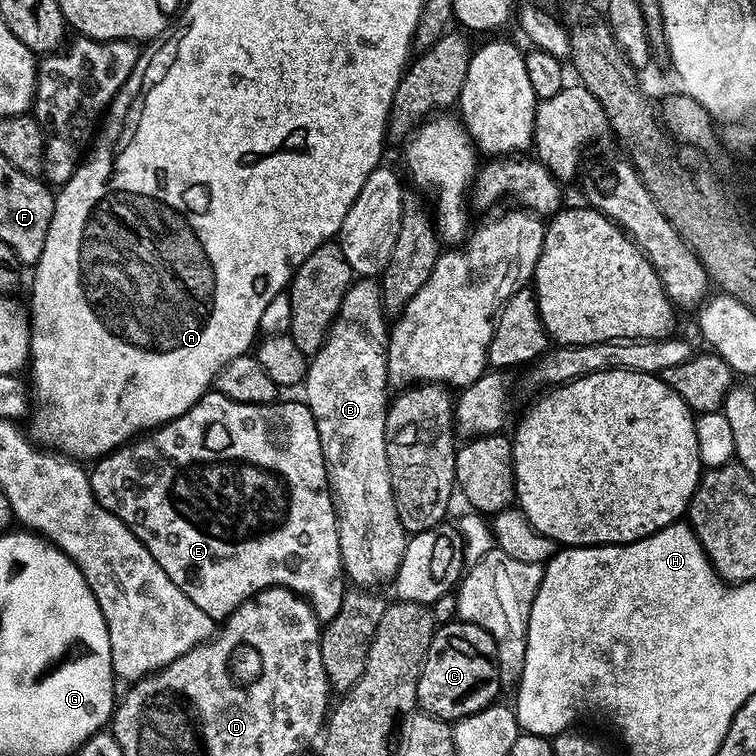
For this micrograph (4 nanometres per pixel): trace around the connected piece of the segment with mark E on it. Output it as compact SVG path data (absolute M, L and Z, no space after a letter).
M215 390L209 391L190 411L174 418L168 424L133 439L107 456L101 456L91 465L90 479L97 502L110 514L114 514L137 538L150 550L150 554L166 570L170 582L198 606L213 621L227 618L244 600L261 592L263 588L288 588L304 597L311 604L316 619L327 622L338 614L342 598L346 591L344 564L338 550L338 530L336 529L336 511L332 505L332 491L328 489L328 475L322 458L322 442L318 438L318 426L312 417L312 411L303 402L297 404L243 404L231 400L229 396Z

